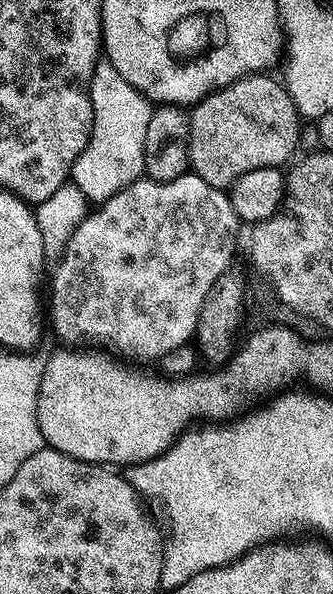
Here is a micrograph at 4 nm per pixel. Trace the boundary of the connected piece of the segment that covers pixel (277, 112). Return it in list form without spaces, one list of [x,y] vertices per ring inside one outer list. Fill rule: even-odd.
[[[266,73],[250,74],[215,90],[189,110],[190,169],[205,184],[226,191],[245,172],[270,166],[282,167],[296,157],[301,115],[286,85]]]

